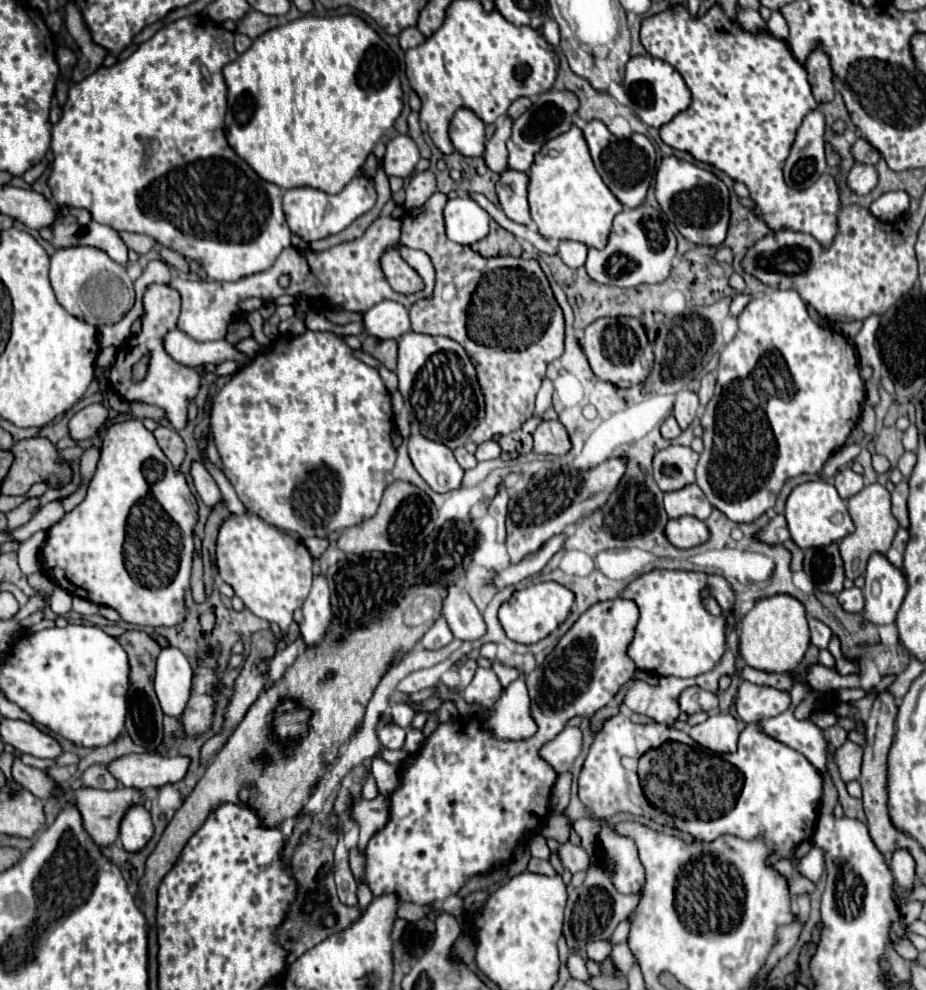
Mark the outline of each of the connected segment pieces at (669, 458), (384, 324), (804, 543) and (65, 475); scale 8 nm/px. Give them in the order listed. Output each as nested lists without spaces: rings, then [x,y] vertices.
[[[669,445],[653,457],[655,483],[661,491],[677,491],[695,483],[695,467],[699,455],[691,447]]]
[[[381,301],[373,309],[365,311],[363,325],[367,333],[377,339],[399,339],[411,331],[409,311],[395,301]]]
[[[809,481],[797,485],[785,505],[785,519],[791,531],[791,539],[801,547],[827,547],[835,541],[841,541],[845,535],[853,533],[853,521],[849,517],[845,501],[837,495],[835,487],[827,481]]]
[[[23,439],[23,441],[17,441],[11,451],[15,455],[15,461],[13,461],[7,477],[1,483],[3,495],[25,495],[29,491],[29,487],[39,481],[47,483],[53,489],[61,489],[73,477],[69,463],[63,463],[59,459],[59,449],[49,439]]]

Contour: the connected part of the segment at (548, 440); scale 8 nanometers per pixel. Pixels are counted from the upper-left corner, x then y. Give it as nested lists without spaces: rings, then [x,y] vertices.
[[[545,423],[545,441],[543,441],[543,451],[539,453],[553,453],[553,455],[563,455],[569,451],[569,437],[567,431],[561,423]]]

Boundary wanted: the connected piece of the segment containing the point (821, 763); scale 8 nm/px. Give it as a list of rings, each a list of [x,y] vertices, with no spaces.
[[[793,707],[785,713],[759,721],[761,729],[771,735],[773,739],[779,739],[787,747],[803,753],[821,773],[825,773],[827,765],[827,741],[823,735],[823,729],[817,727],[809,719],[795,719]]]

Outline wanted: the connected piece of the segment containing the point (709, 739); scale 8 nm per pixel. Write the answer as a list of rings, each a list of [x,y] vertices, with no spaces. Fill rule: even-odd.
[[[715,713],[709,715],[707,721],[691,727],[691,739],[695,739],[705,749],[715,753],[735,753],[737,751],[737,719],[729,713]]]

